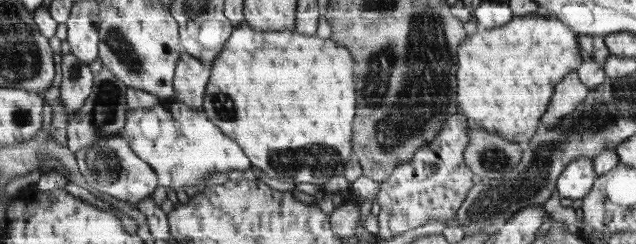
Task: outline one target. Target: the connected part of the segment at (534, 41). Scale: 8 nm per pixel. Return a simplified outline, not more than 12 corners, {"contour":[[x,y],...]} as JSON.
{"contour":[[553,16],[459,46],[459,106],[526,144],[583,64]]}

